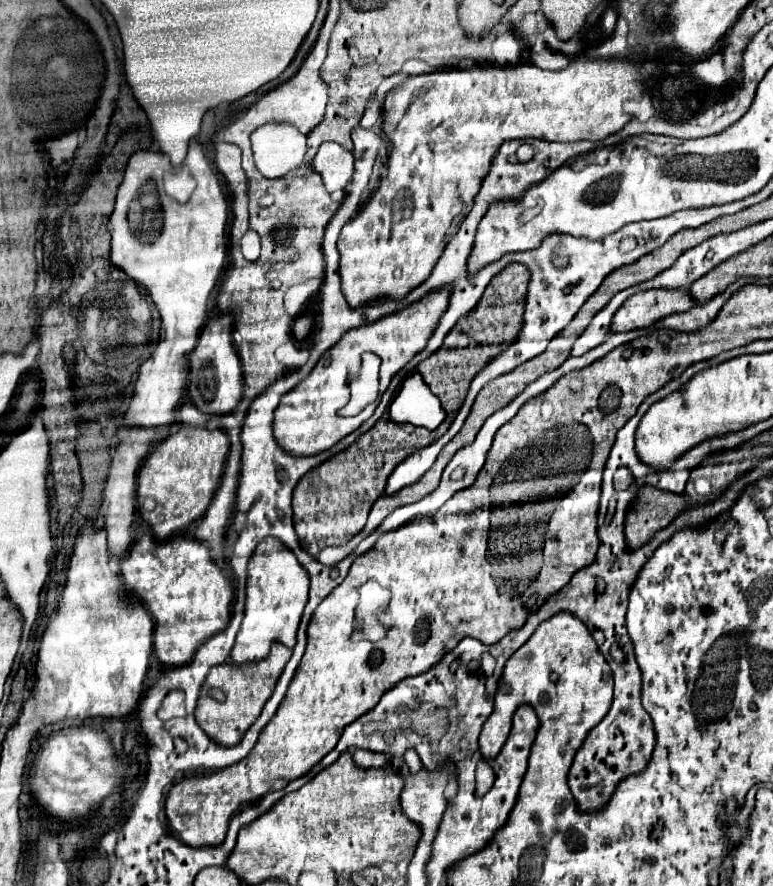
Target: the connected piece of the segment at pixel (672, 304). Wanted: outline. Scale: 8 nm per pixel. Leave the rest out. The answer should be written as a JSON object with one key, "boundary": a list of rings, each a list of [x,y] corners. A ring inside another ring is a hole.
{"boundary":[[[648,289],[630,297],[614,315],[612,331],[630,331],[638,327],[650,327],[652,323],[668,317],[672,313],[680,313],[692,309],[696,299],[688,289]]]}

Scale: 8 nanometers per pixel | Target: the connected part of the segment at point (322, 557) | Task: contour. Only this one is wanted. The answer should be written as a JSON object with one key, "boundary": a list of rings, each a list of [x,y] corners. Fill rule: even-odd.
{"boundary":[[[344,545],[344,547],[324,547],[324,549],[320,549],[320,553],[318,553],[318,561],[322,563],[322,565],[336,565],[338,561],[342,561],[344,559],[344,555],[348,555],[352,549],[350,549],[352,545]]]}

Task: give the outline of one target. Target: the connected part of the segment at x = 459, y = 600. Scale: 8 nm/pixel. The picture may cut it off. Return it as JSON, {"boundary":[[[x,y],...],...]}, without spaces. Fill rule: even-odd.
{"boundary":[[[452,515],[440,521],[426,521],[426,523],[408,523],[396,531],[384,533],[376,545],[366,551],[364,555],[356,557],[346,579],[322,601],[322,605],[314,611],[308,623],[308,645],[306,653],[296,669],[296,677],[288,687],[288,693],[278,707],[276,715],[270,723],[262,729],[256,747],[244,759],[234,763],[228,769],[218,769],[206,775],[192,775],[184,777],[182,781],[174,783],[166,799],[166,817],[170,829],[182,839],[182,843],[190,847],[204,847],[204,845],[218,845],[226,835],[226,825],[230,817],[250,801],[264,797],[270,791],[284,789],[292,779],[306,775],[336,743],[342,735],[344,727],[350,725],[354,719],[370,711],[382,697],[384,691],[392,689],[398,681],[406,677],[420,675],[436,665],[460,639],[472,637],[492,645],[500,641],[506,629],[506,613],[508,609],[502,607],[502,593],[506,583],[510,585],[510,573],[504,577],[498,573],[494,565],[494,573],[490,573],[490,565],[486,565],[486,531],[478,533],[476,539],[458,541],[458,531],[452,529]],[[366,581],[378,581],[382,587],[392,591],[390,607],[388,607],[388,627],[386,637],[380,641],[356,641],[350,639],[352,633],[358,629],[354,619],[354,609],[358,603],[358,587]]]}

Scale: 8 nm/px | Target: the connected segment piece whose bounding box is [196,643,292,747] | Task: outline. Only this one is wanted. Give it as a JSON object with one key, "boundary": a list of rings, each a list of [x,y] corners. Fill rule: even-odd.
{"boundary":[[[274,643],[270,649],[270,657],[254,663],[252,669],[248,669],[246,665],[234,665],[234,663],[224,663],[210,669],[202,685],[198,707],[196,707],[196,721],[208,733],[210,739],[226,747],[236,745],[242,739],[248,727],[258,719],[264,703],[270,699],[272,689],[286,661],[290,659],[290,653],[292,649],[280,643]]]}

